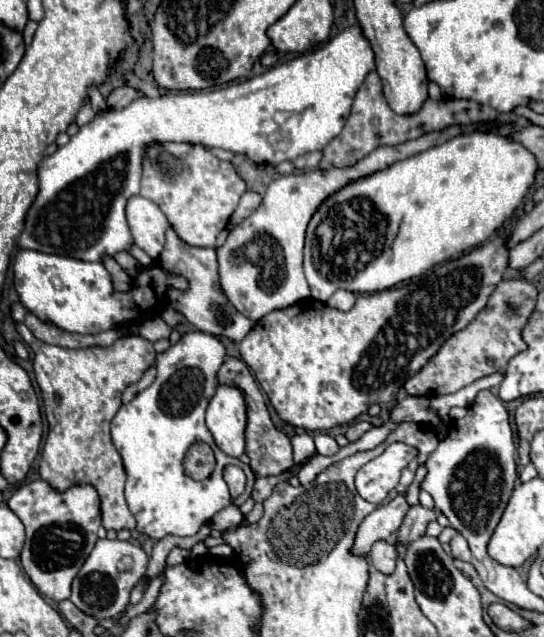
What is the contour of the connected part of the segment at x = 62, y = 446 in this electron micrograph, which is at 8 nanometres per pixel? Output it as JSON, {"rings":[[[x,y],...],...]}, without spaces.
{"rings":[[[21,322],[17,332],[33,350],[35,380],[41,388],[43,408],[49,424],[49,436],[45,440],[39,464],[41,480],[51,488],[63,492],[77,484],[91,484],[101,498],[101,520],[107,530],[133,530],[135,518],[131,516],[123,486],[125,470],[119,452],[109,436],[109,422],[121,406],[123,390],[137,382],[143,372],[155,364],[155,350],[149,340],[121,338],[109,348],[85,348],[67,350],[37,340],[29,328]]]}

